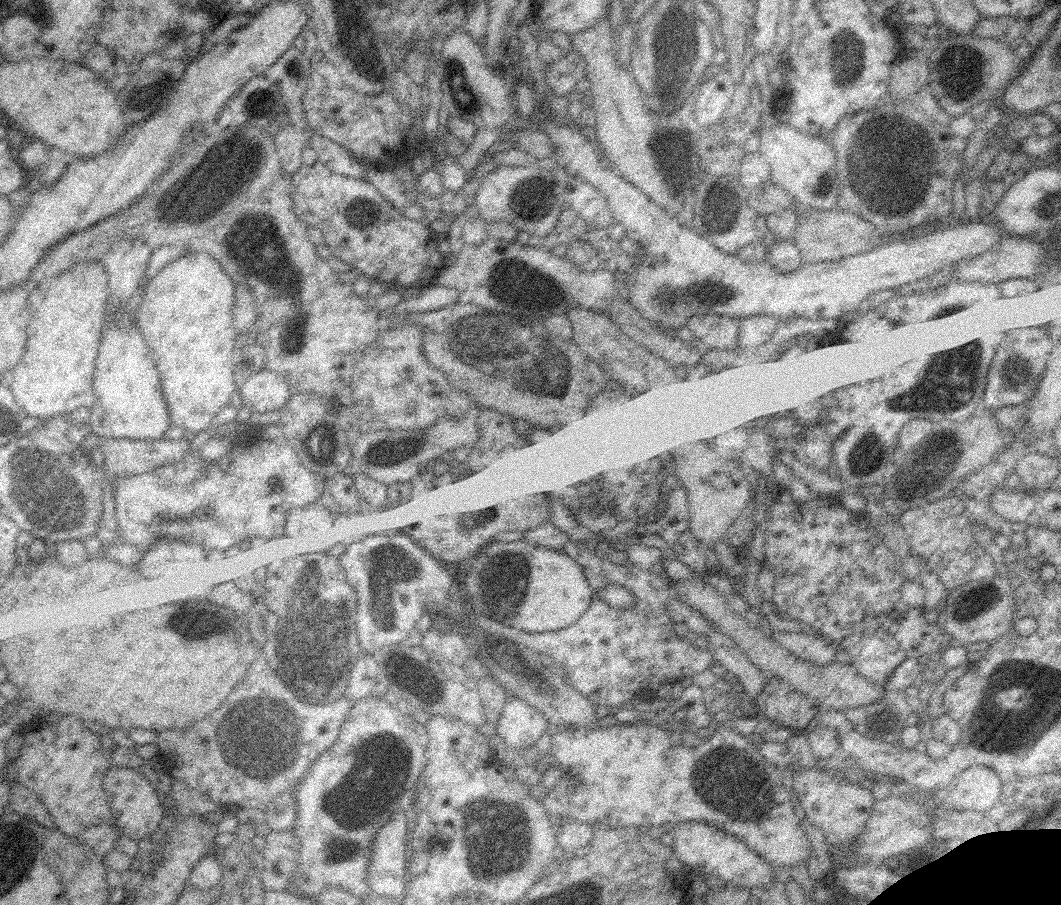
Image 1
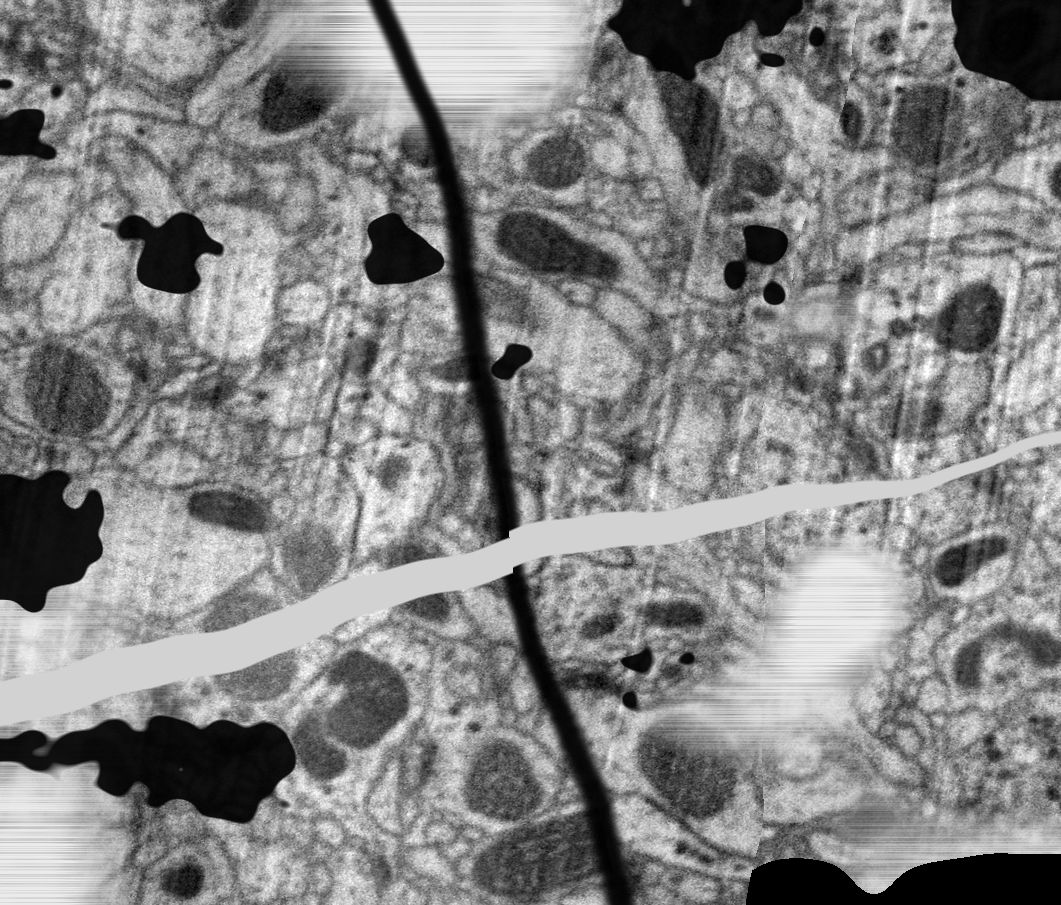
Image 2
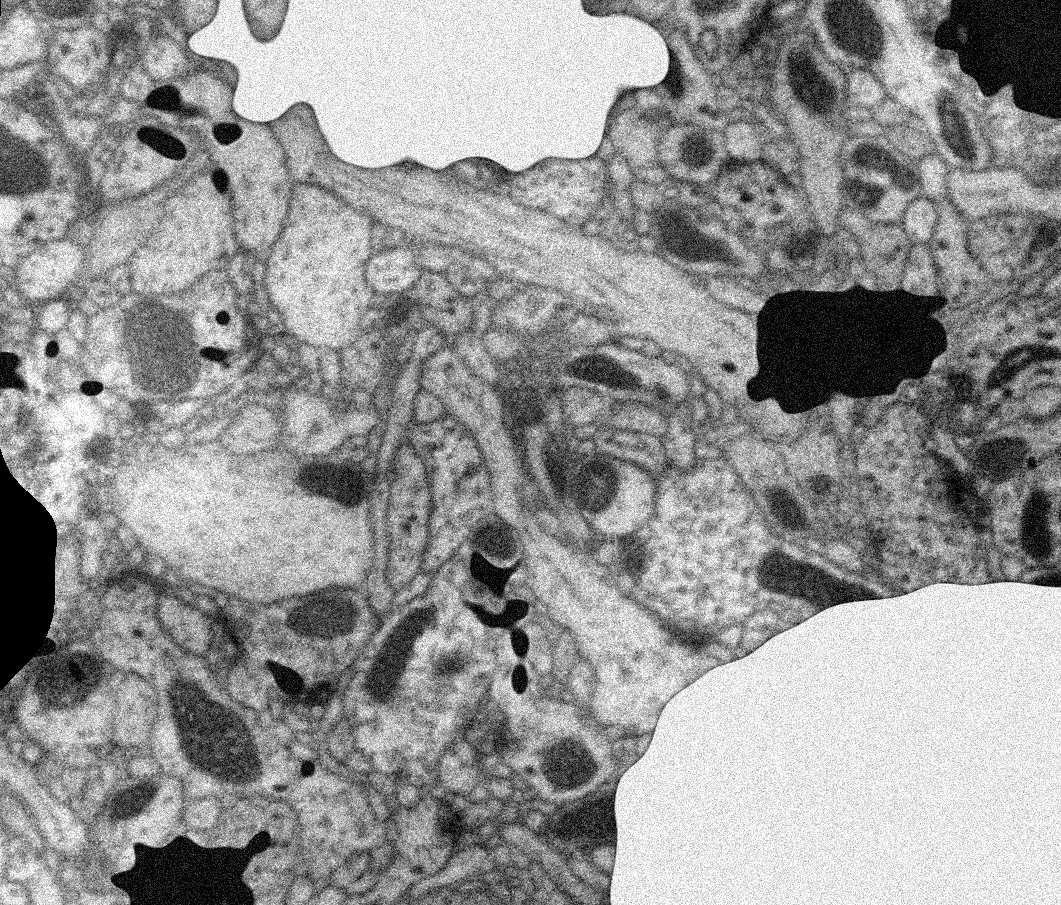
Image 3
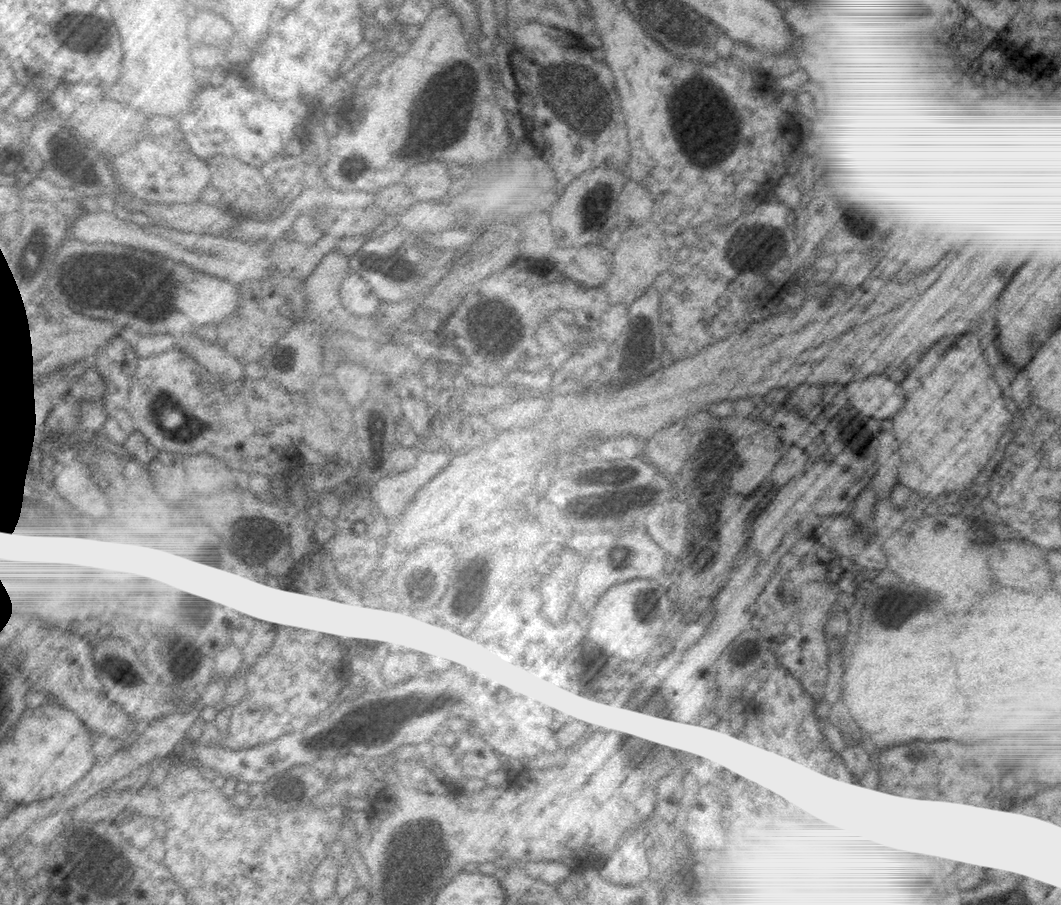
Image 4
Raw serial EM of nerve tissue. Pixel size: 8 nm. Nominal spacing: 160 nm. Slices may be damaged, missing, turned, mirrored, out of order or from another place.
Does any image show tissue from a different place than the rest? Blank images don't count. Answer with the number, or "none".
none

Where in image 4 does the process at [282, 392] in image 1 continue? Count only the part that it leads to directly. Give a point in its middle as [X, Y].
[882, 399]

